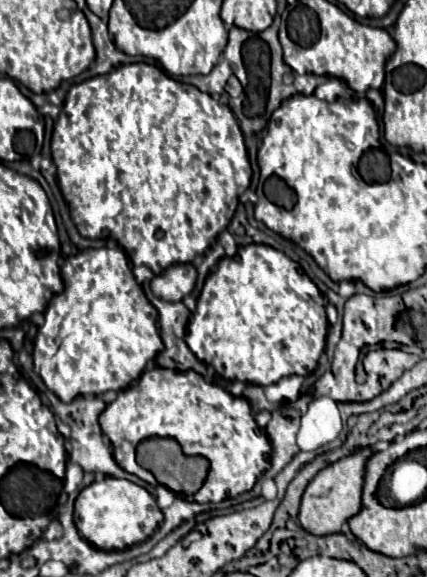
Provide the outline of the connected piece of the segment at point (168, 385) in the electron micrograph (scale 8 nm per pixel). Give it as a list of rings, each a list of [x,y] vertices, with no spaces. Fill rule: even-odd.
[[[154,367],[152,371],[144,371],[136,385],[120,391],[118,397],[110,405],[106,405],[106,409],[100,415],[100,427],[112,441],[112,455],[116,463],[124,471],[134,475],[138,475],[140,469],[134,459],[136,445],[148,437],[176,439],[186,455],[206,457],[210,461],[210,469],[200,491],[192,495],[196,503],[220,503],[226,497],[236,497],[240,493],[246,493],[254,487],[258,475],[262,475],[270,467],[270,441],[262,433],[262,429],[258,429],[249,402],[244,397],[234,397],[226,393],[224,388],[207,382],[198,373],[174,371],[164,367]]]

